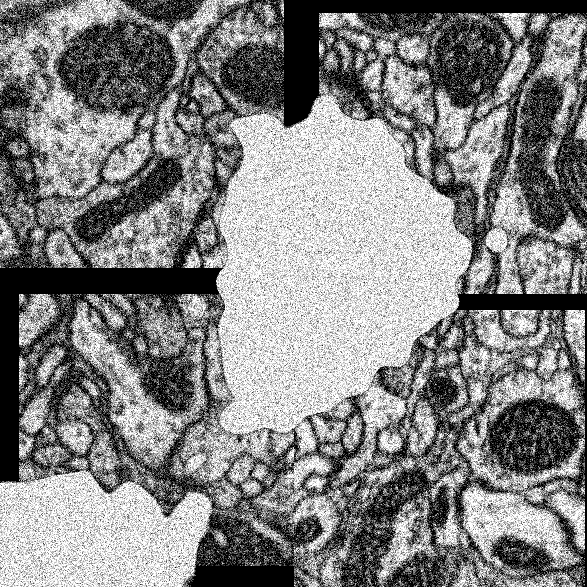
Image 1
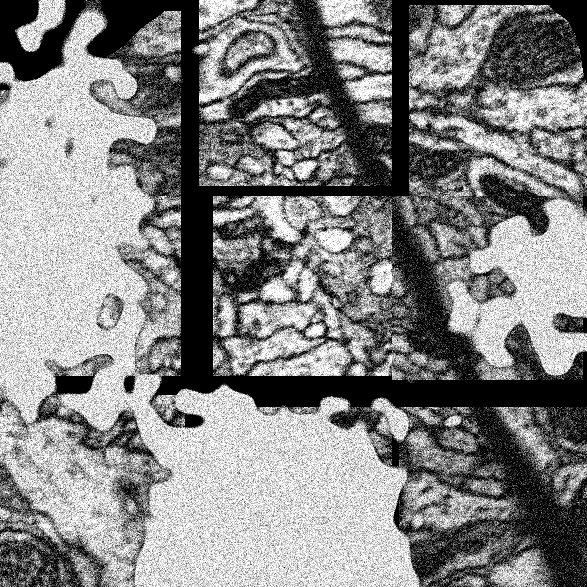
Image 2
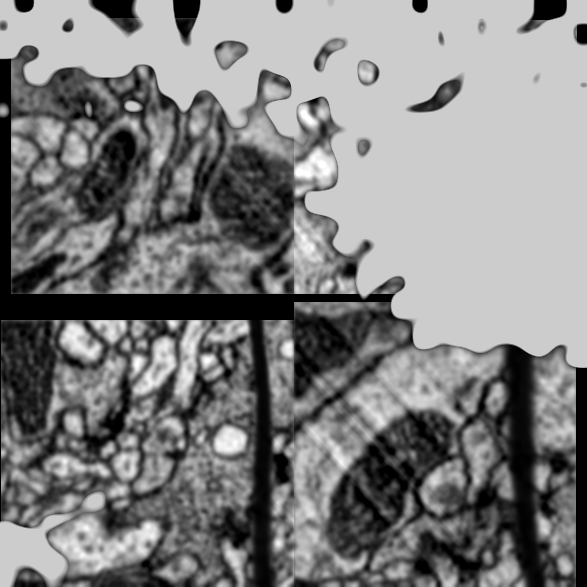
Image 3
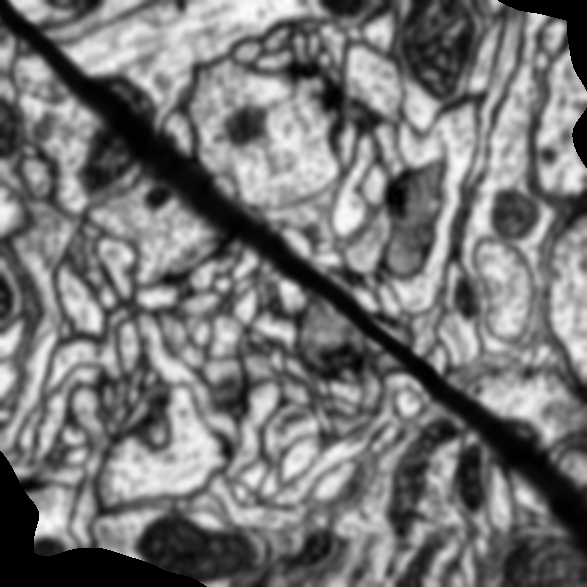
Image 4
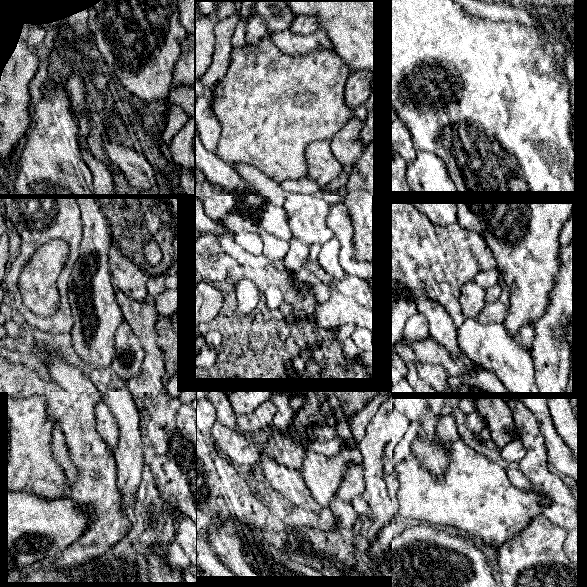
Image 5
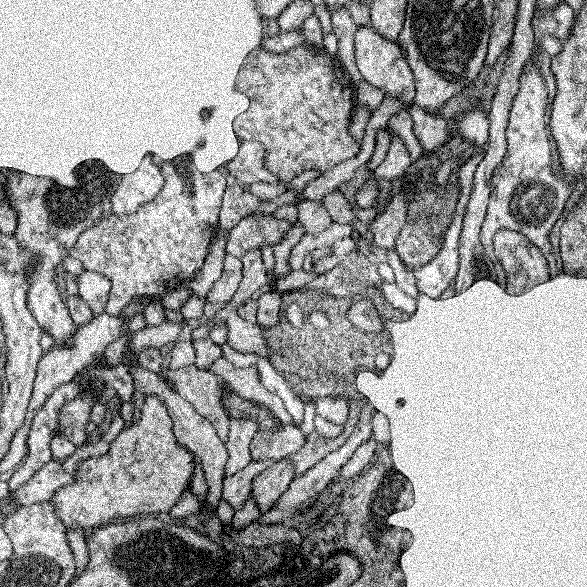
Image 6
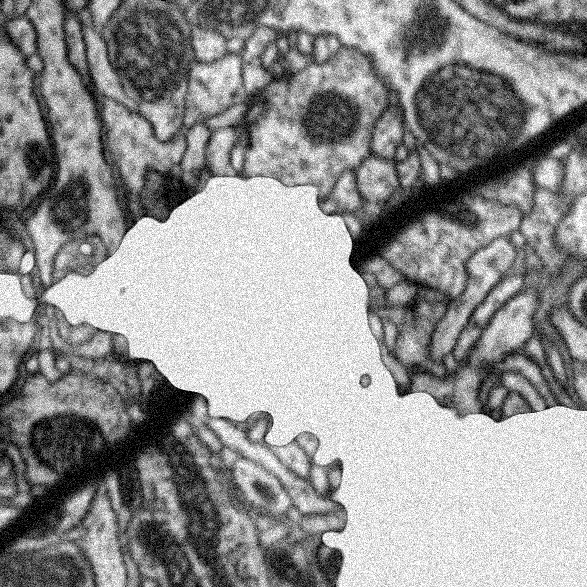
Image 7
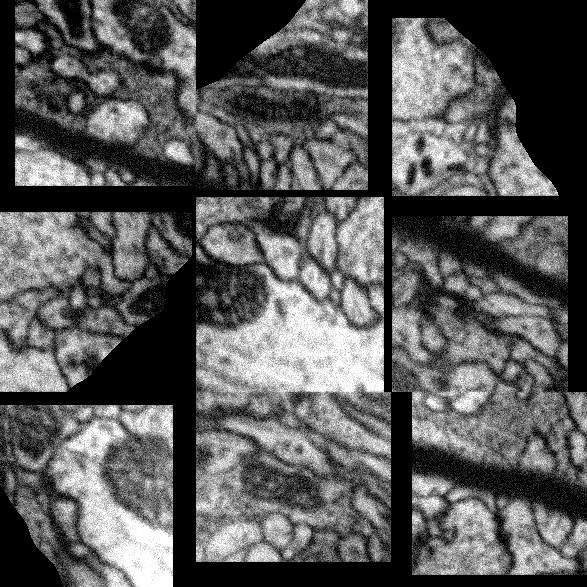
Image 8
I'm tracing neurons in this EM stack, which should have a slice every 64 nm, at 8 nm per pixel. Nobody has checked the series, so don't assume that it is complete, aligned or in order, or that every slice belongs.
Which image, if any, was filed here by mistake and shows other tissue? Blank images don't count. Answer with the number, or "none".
none

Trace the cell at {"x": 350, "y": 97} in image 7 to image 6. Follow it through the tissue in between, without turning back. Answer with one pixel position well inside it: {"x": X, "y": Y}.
{"x": 297, "y": 104}

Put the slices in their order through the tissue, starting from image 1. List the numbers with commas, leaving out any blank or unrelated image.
1, 7, 4, 6, 5, 2, 8, 3

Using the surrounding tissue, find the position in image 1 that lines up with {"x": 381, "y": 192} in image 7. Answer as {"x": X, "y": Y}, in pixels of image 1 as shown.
{"x": 216, "y": 136}

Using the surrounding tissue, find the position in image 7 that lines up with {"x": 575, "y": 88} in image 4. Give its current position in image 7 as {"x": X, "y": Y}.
{"x": 6, "y": 84}

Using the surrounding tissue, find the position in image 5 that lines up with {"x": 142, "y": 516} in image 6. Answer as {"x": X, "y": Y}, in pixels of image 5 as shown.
{"x": 434, "y": 523}

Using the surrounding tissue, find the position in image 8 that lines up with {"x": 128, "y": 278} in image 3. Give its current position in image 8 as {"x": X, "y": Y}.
{"x": 242, "y": 398}

